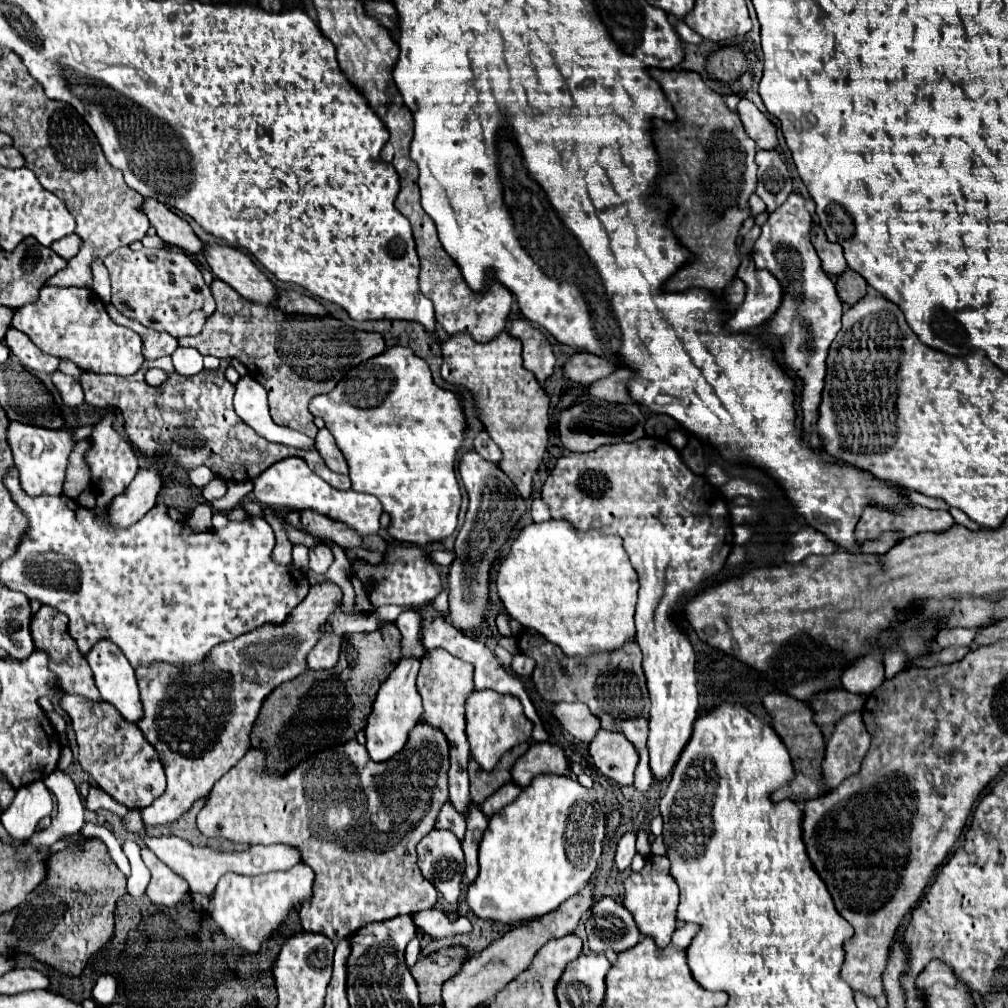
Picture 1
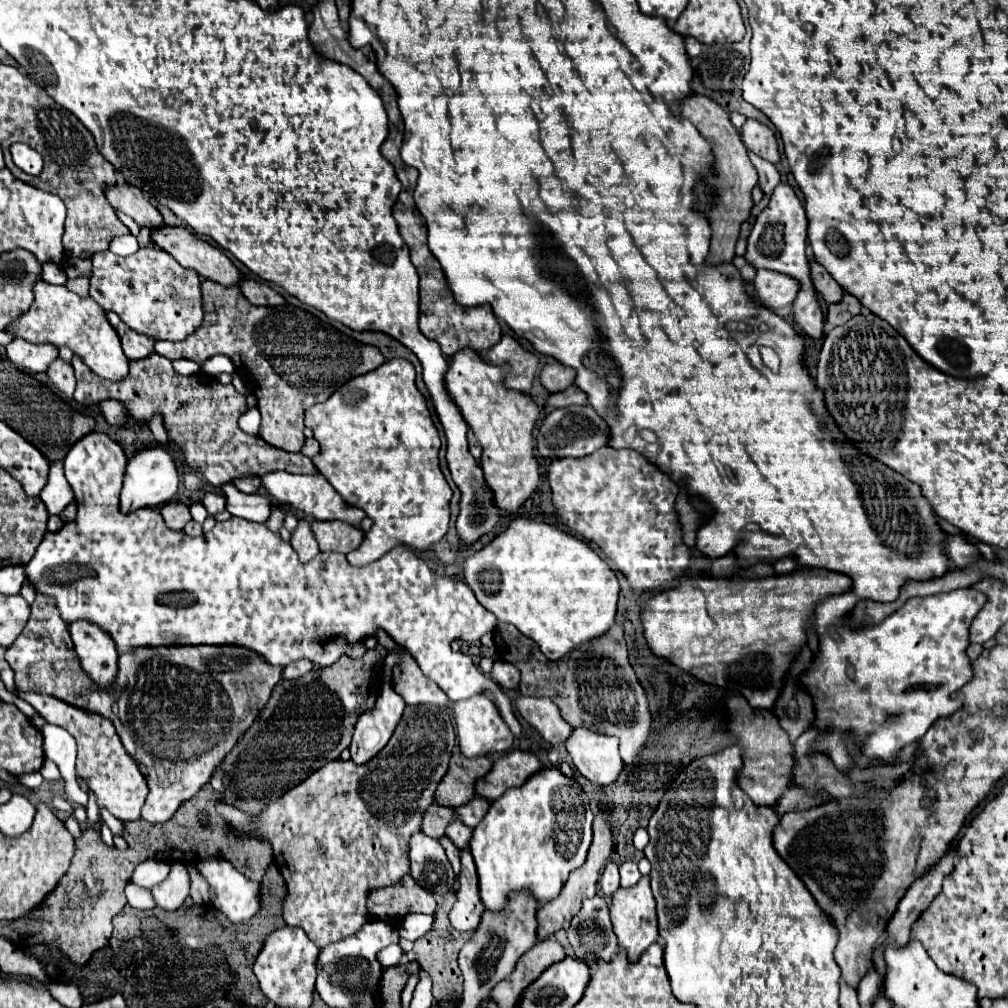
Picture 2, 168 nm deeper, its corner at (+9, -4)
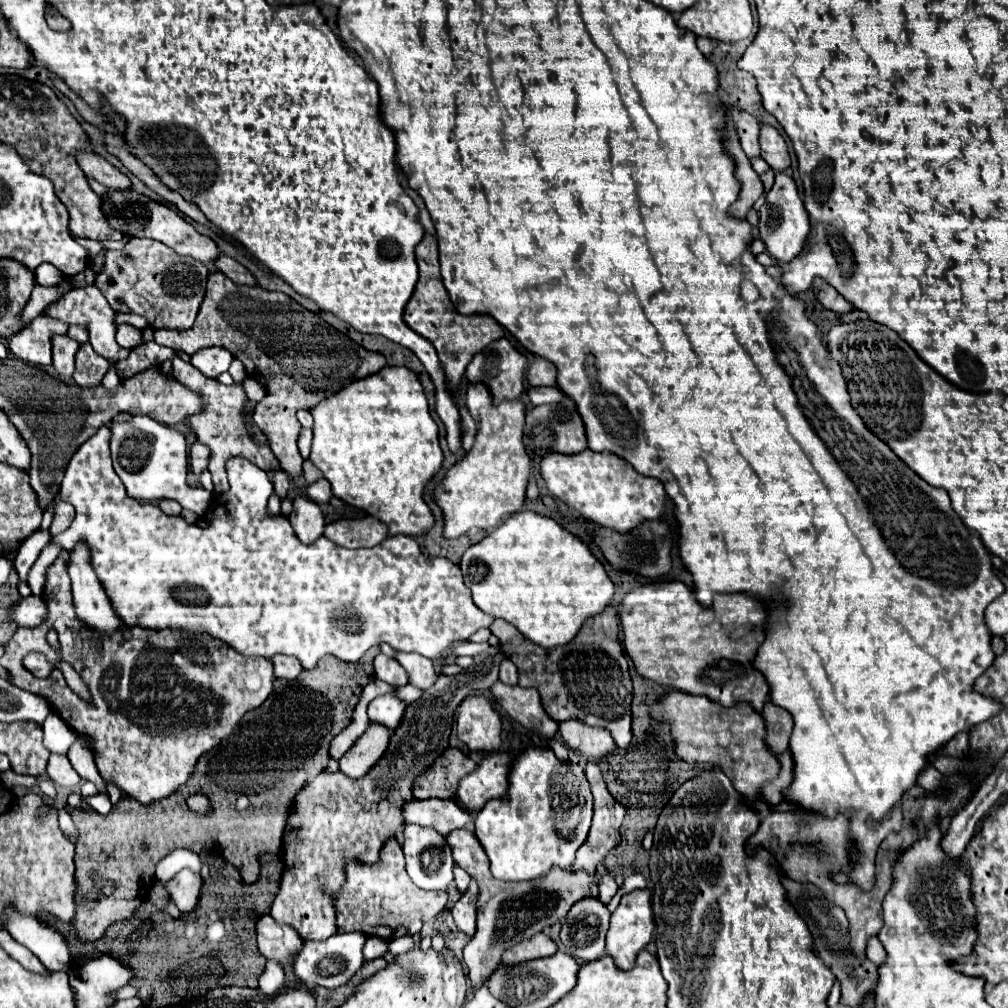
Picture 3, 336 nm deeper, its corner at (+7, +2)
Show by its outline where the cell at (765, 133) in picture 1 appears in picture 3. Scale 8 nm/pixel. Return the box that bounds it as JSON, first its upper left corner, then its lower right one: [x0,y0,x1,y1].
[760,126,790,172]

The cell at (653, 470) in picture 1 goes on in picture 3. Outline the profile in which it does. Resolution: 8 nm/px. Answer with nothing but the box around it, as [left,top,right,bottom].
[540,450,664,532]

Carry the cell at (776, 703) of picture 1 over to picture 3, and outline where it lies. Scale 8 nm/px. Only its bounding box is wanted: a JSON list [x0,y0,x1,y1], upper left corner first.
[650,690,780,800]

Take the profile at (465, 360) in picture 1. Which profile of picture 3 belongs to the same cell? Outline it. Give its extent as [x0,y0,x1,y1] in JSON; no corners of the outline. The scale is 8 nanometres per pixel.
[432,384,530,538]

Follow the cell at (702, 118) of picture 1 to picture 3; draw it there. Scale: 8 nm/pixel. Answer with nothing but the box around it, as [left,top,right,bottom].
[726,114,764,218]

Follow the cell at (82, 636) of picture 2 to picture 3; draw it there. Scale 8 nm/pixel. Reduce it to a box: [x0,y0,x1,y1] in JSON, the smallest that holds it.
[68,544,120,634]

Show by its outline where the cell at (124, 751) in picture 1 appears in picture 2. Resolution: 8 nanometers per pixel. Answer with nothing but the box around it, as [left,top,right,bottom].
[18,692,150,820]

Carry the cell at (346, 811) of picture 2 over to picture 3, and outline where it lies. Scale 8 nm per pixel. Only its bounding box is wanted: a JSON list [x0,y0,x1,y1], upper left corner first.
[270,670,482,940]

